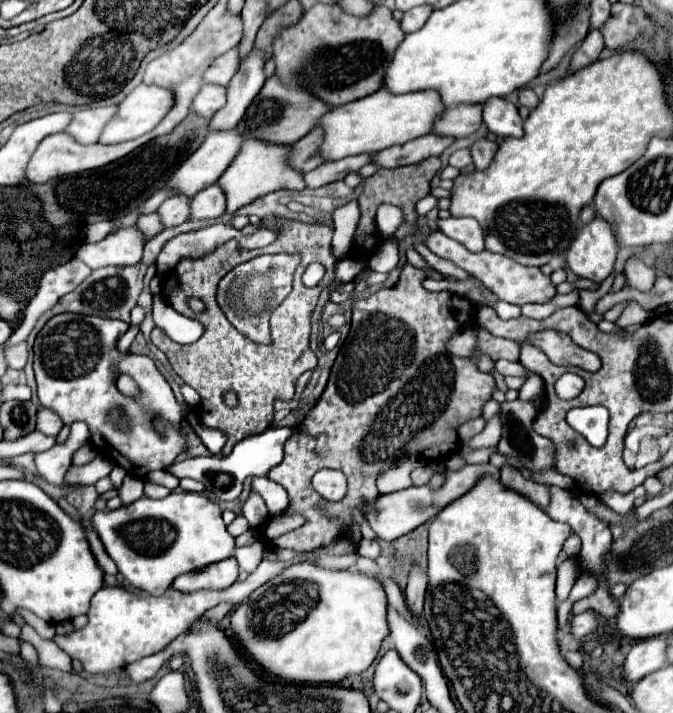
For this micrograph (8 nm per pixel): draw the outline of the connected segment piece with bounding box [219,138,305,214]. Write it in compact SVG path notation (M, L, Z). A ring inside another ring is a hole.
M257 138L245 140L229 170L219 178L219 184L227 194L227 212L233 214L237 208L275 190L305 190L303 174L297 174L293 166L285 166L285 154L289 154L289 146L273 146L271 142L257 142Z

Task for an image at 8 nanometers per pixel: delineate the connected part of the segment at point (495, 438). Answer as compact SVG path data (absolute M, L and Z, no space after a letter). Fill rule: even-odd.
M495 414L493 418L489 418L489 424L485 426L485 430L477 434L477 438L473 438L471 442L463 442L463 446L471 446L471 448L497 446L497 442L501 440L501 434L503 434L503 418L501 414Z

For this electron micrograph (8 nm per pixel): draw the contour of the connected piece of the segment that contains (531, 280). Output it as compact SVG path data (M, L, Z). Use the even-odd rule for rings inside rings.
M435 232L431 234L425 244L429 246L429 250L433 254L437 254L439 258L445 258L445 260L451 260L455 266L463 268L467 274L471 274L473 278L481 280L493 294L499 296L499 300L503 302L509 302L509 304L517 304L517 306L523 306L527 302L549 302L553 300L553 296L557 294L555 292L555 286L553 282L549 280L549 276L545 276L539 268L535 266L521 266L519 262L513 262L511 258L505 258L503 254L495 254L495 252L489 252L489 250L483 250L483 252L469 252L467 248L463 248L459 242L447 238L443 232Z

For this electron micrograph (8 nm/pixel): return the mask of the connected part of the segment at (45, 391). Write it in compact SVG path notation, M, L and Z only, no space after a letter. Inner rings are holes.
M71 312L57 314L41 328L35 338L33 368L39 402L59 414L65 424L73 424L75 420L87 422L91 430L91 442L97 444L97 450L105 456L111 456L115 462L121 460L121 466L131 476L145 480L149 472L163 470L165 466L173 464L173 460L185 448L181 432L157 434L153 428L153 418L161 414L165 420L177 426L183 418L183 406L177 402L169 382L163 378L151 358L117 352L119 336L123 336L127 328L129 324L121 320ZM119 374L129 374L139 384L139 398L127 398L117 390L113 380ZM113 410L125 418L129 424L127 430L115 426L111 420Z

